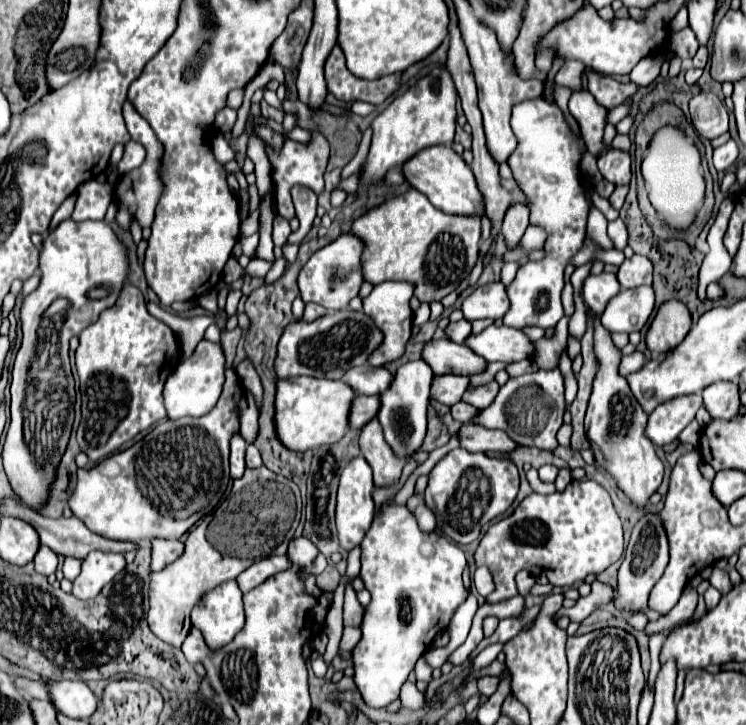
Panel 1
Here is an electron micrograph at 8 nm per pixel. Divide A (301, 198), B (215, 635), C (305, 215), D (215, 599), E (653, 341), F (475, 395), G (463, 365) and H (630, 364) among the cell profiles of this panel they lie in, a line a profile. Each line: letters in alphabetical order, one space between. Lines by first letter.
A C
B D
E
F
G
H

